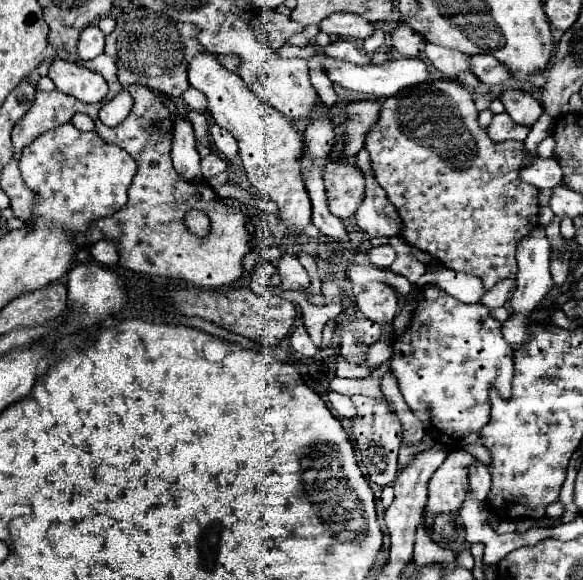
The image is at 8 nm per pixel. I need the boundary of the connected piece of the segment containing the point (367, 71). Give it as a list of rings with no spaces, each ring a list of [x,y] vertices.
[[[324,56],[322,58],[322,70],[326,72],[326,76],[334,84],[348,88],[352,92],[358,92],[358,94],[372,94],[376,98],[388,98],[388,96],[396,94],[398,90],[412,86],[412,84],[418,84],[418,82],[424,82],[428,78],[426,64],[422,60],[416,60],[416,58],[398,58],[398,60],[388,60],[384,64],[360,66],[360,64],[354,64],[350,60],[338,60],[338,58]]]

